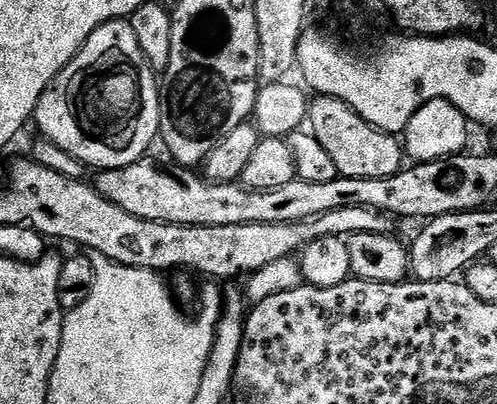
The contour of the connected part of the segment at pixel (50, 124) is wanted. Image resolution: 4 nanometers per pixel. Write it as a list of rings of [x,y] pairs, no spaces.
[[[127,20],[107,22],[88,37],[86,44],[74,56],[74,60],[70,60],[70,64],[66,64],[66,68],[58,75],[55,83],[44,89],[44,94],[36,105],[34,126],[36,122],[37,128],[41,130],[39,133],[43,137],[49,138],[54,144],[58,144],[58,148],[62,148],[62,152],[70,152],[70,156],[74,156],[78,161],[84,163],[85,167],[92,168],[92,166],[96,166],[97,171],[122,168],[141,161],[147,155],[144,153],[151,148],[152,141],[157,141],[160,133],[160,96],[161,91],[158,89],[157,75],[149,66],[148,61],[142,56],[142,48],[138,48],[138,38],[134,36],[134,28],[130,28]]]

